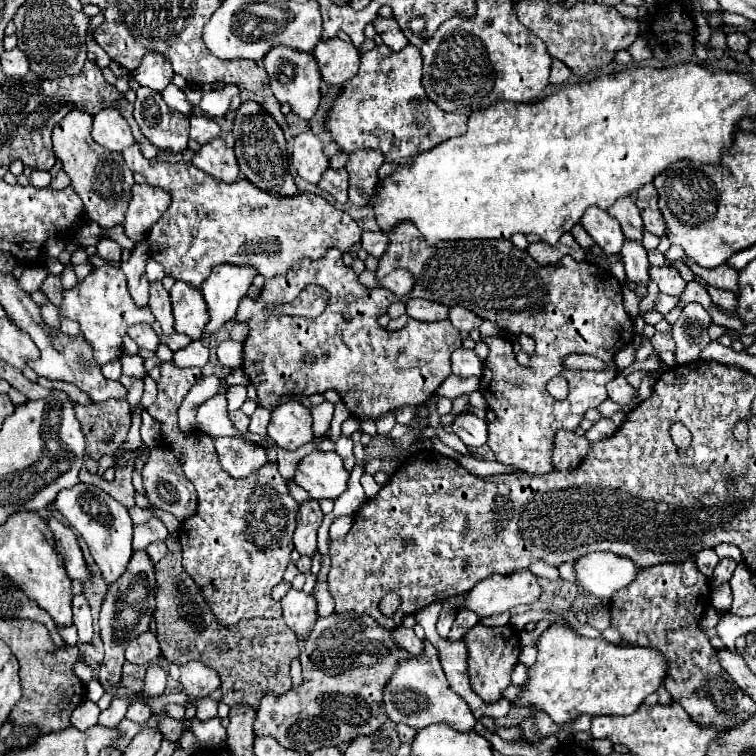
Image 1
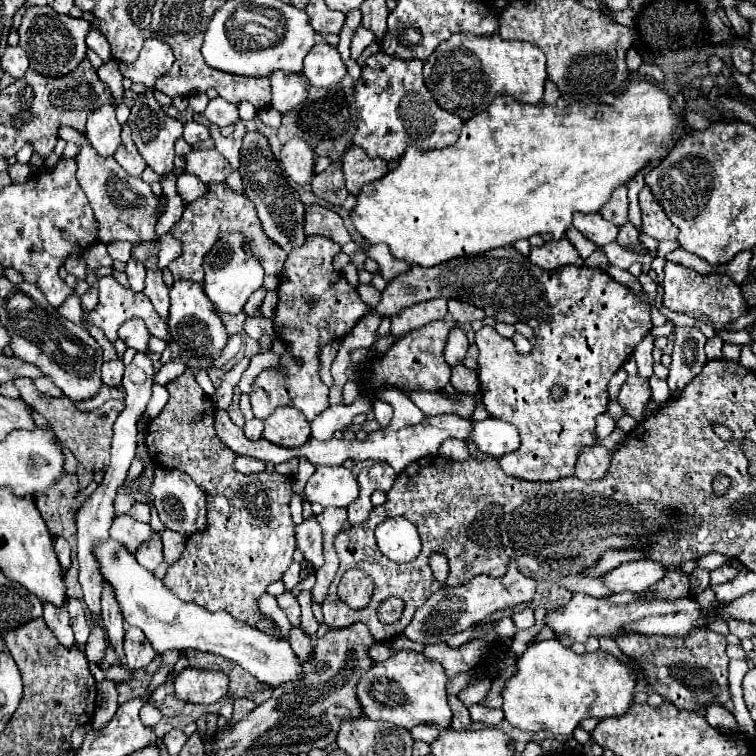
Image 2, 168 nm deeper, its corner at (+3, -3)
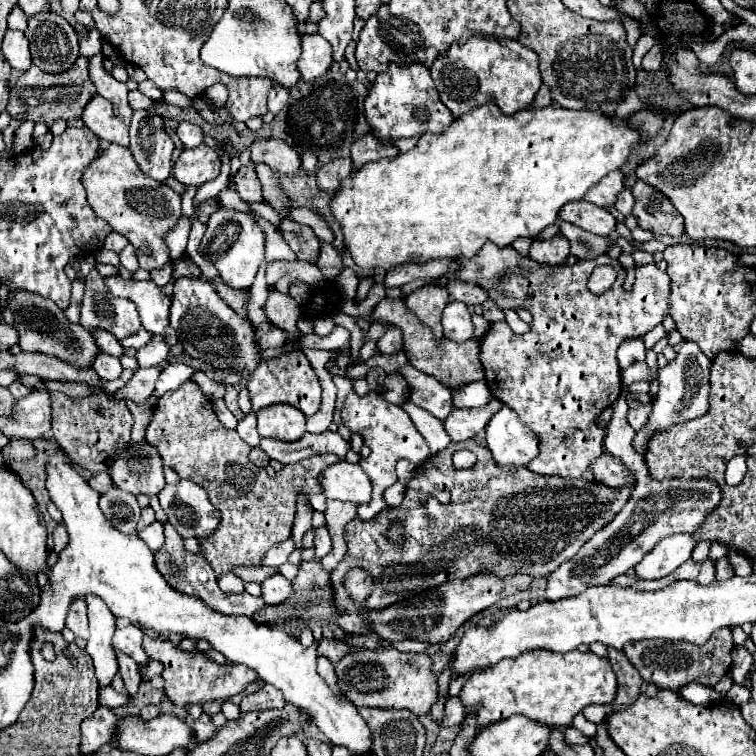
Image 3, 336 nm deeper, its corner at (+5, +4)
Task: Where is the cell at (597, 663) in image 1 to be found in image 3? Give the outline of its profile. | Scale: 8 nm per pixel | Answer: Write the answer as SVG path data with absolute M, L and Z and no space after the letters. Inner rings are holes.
M531 650L521 654L515 660L501 660L499 664L495 664L493 668L485 668L485 670L477 670L473 672L459 698L465 706L467 714L477 714L477 726L491 726L493 722L501 722L513 714L525 714L527 718L535 720L535 722L543 722L549 726L557 726L557 728L567 728L571 724L571 720L589 704L611 704L613 698L617 694L617 678L611 670L609 660L599 658L593 652L579 652L579 650L571 650L567 654L553 654L549 650Z

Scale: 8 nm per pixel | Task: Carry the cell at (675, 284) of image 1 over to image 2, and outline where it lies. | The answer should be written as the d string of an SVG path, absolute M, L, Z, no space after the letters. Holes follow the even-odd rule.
M667 263L663 269L663 303L667 309L677 311L677 313L687 313L691 317L695 315L707 315L713 321L715 331L725 329L727 323L737 319L739 315L747 313L743 295L739 285L735 285L729 277L725 275L699 275L693 269L687 269L679 263Z

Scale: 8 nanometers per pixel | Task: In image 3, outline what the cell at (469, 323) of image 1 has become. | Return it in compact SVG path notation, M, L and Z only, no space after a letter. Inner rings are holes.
M451 278L445 286L451 294L451 300L459 300L465 302L467 306L475 306L475 304L483 304L489 296L485 294L485 290L481 290L481 286L469 284L469 282L461 282L457 278Z

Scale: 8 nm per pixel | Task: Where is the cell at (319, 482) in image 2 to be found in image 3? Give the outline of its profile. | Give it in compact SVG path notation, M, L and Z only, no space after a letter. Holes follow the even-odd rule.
M341 460L321 474L323 494L335 500L347 500L353 504L365 504L371 498L371 482L369 476L363 474L359 464L349 464Z

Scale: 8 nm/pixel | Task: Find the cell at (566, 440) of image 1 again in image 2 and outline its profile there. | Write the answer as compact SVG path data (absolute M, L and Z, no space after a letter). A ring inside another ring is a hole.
M589 445L583 447L577 455L575 463L575 477L589 481L589 479L601 479L609 467L611 453L605 445Z

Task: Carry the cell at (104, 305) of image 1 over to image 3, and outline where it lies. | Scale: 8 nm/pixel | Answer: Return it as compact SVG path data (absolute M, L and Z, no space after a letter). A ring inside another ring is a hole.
M109 276L105 278L105 284L111 294L129 298L139 308L139 318L147 332L165 336L171 296L167 296L153 280L123 280L121 276Z

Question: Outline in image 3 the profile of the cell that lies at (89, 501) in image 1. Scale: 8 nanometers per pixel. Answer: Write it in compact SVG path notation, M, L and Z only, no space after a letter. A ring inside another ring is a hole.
M117 654L117 660L119 660L119 674L123 676L125 688L127 688L129 696L133 698L137 694L137 690L139 690L139 684L141 684L139 664L135 664L133 658L129 658L125 654Z

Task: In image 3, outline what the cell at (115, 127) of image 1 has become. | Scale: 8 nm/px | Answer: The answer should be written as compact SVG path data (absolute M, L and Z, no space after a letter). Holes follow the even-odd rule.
M95 94L87 102L87 106L83 108L81 120L99 138L121 144L121 146L129 146L129 128L115 116L111 102L101 98L99 94Z

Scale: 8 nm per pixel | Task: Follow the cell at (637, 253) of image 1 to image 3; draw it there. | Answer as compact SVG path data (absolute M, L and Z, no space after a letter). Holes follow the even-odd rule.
M625 174L625 186L623 186L623 190L621 190L621 194L617 196L617 202L615 202L615 208L623 214L623 216L627 216L627 214L631 214L631 210L633 210L633 194L631 194L631 186L627 186L627 174Z

